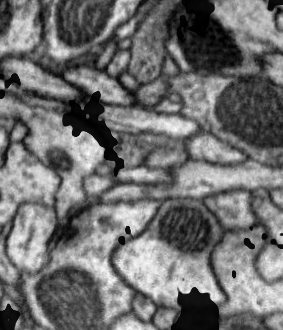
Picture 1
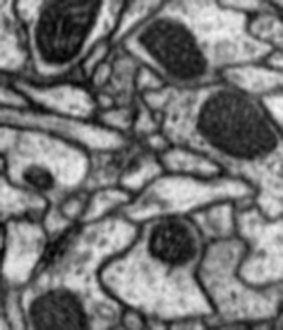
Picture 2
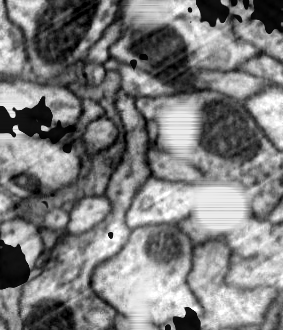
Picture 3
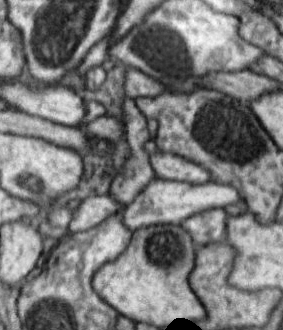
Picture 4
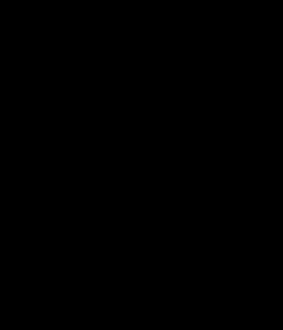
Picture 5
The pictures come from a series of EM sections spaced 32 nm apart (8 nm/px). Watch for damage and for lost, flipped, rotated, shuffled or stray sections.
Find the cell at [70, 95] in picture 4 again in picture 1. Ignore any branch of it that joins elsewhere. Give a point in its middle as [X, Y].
[109, 91]

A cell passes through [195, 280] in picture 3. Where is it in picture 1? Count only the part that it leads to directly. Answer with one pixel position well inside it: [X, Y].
[235, 259]

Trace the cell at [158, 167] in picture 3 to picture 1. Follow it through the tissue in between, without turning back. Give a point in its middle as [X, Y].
[207, 147]

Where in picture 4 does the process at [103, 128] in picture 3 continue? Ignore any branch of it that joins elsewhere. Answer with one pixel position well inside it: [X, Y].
[112, 129]

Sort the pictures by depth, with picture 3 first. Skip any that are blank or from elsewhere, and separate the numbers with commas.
3, 4, 2, 1

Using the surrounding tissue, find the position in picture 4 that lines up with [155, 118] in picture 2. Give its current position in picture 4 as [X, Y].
[149, 125]

